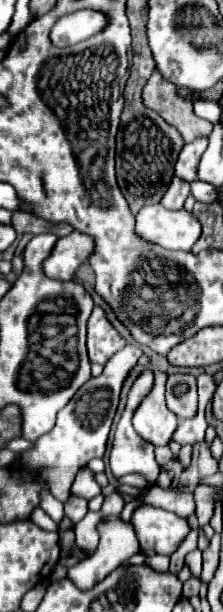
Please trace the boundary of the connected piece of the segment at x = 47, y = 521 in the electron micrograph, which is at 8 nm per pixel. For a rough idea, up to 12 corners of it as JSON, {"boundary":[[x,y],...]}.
{"boundary":[[40,507],[30,519],[42,529],[55,532],[57,524]]}

